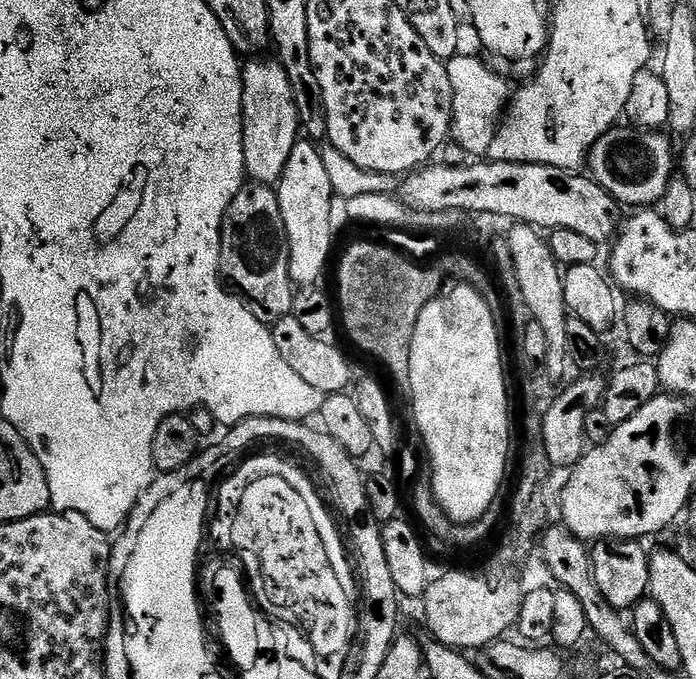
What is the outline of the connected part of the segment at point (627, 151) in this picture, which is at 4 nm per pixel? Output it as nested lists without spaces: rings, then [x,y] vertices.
[[[617,126],[611,128],[588,153],[587,167],[592,167],[590,176],[597,181],[621,205],[640,204],[636,206],[656,206],[666,194],[666,186],[674,178],[672,172],[673,141],[660,130],[641,130],[635,126]]]

